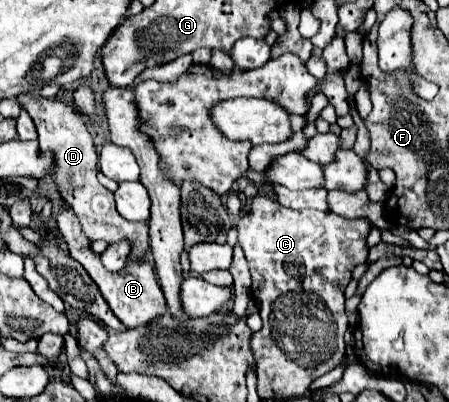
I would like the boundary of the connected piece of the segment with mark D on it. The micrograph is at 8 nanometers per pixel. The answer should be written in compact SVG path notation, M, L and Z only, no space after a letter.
M22 94L18 96L18 102L22 108L30 114L30 118L36 124L38 130L38 144L42 152L52 154L52 168L50 176L62 196L62 200L72 208L72 212L78 216L82 232L94 242L104 240L108 244L116 244L120 240L130 242L132 250L128 256L128 262L136 262L144 258L150 250L150 238L148 238L148 224L146 222L130 222L122 218L114 206L114 194L106 190L96 174L98 174L98 152L92 142L90 132L86 130L80 114L74 106L56 102L56 100L44 100L38 96Z

